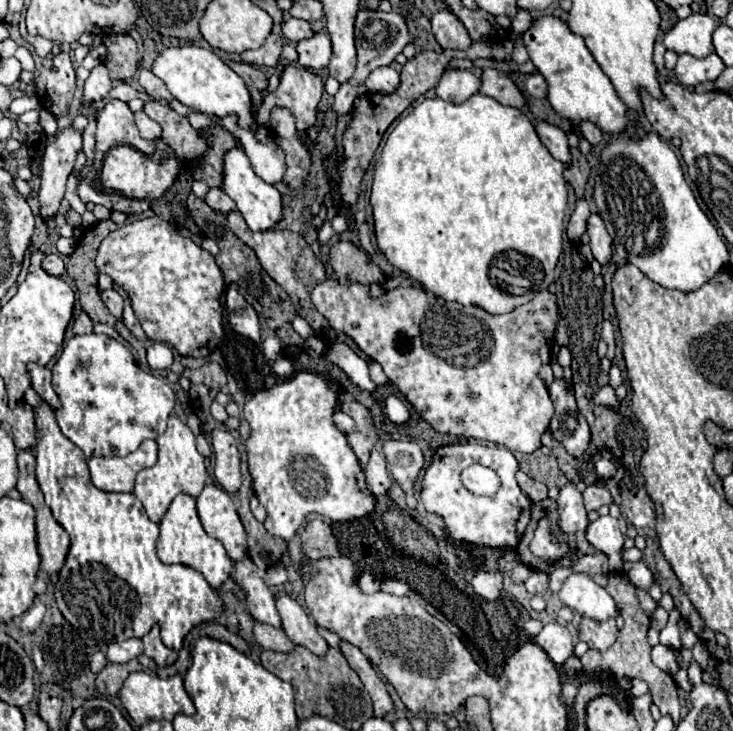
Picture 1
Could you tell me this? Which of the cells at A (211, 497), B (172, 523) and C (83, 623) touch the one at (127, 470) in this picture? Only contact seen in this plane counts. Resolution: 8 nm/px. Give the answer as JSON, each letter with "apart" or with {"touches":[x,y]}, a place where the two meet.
{"A":"apart","B":"apart","C":{"touches":[99,488]}}

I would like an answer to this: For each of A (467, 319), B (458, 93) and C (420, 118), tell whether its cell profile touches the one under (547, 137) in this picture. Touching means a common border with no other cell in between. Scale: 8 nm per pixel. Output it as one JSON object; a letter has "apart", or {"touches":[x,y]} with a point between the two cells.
{"A":"apart","B":"apart","C":{"touches":[545,146]}}

